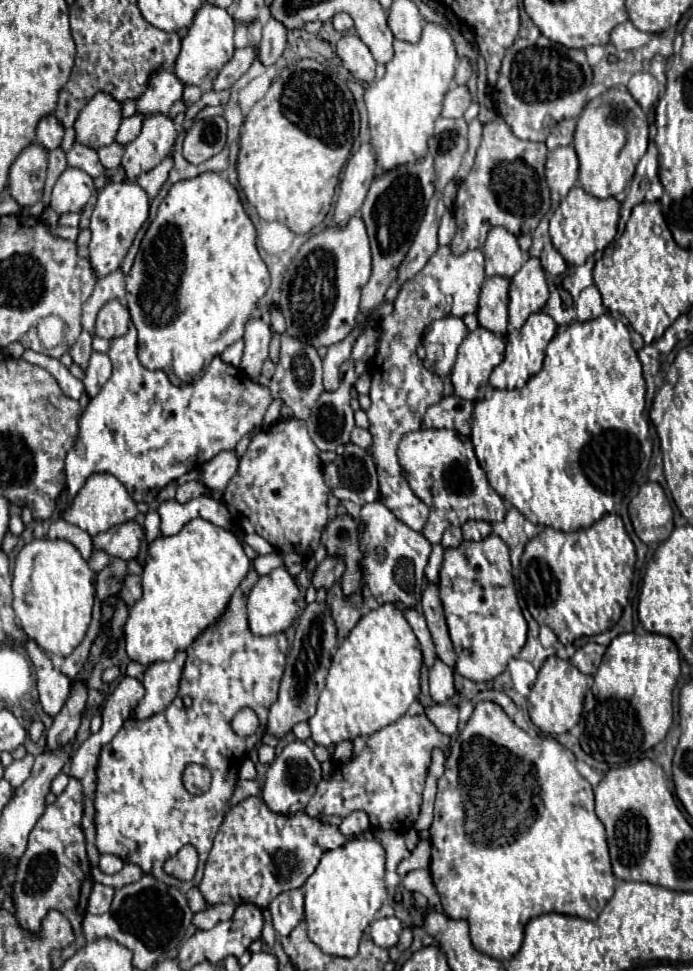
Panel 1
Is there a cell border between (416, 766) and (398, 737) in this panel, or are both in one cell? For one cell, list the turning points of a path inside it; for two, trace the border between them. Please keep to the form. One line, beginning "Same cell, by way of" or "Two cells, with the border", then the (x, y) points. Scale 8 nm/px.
Same cell, by way of (413, 755)

